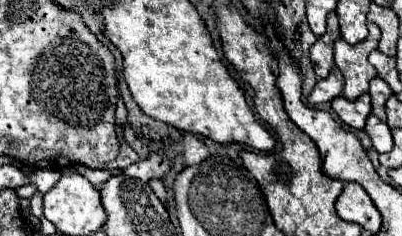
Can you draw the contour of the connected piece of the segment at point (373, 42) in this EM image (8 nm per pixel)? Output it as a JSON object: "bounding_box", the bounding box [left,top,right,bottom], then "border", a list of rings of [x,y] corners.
{"bounding_box":[335,24,381,100],"border":[[[369,24],[369,36],[359,44],[347,44],[343,38],[335,42],[335,66],[345,78],[343,96],[347,100],[357,100],[369,90],[369,82],[377,76],[375,68],[369,64],[367,54],[373,52],[379,44],[381,30],[377,24]]]}

